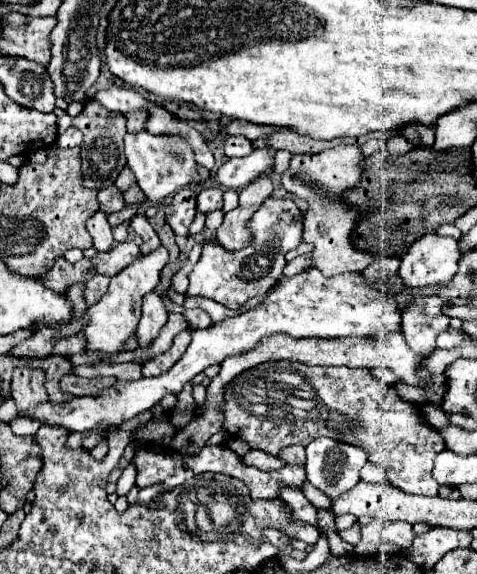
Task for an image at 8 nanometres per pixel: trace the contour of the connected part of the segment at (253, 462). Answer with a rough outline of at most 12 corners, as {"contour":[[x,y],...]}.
{"contour":[[263,450],[243,456],[247,466],[259,470],[281,468],[281,460]]}

